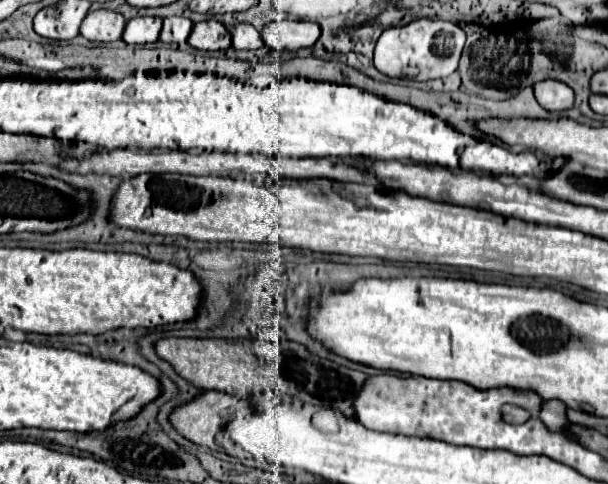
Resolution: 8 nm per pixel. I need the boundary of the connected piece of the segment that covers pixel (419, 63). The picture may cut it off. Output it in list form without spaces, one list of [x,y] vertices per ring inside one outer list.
[[[417,19],[405,27],[385,29],[375,45],[373,63],[381,73],[389,77],[431,81],[447,77],[457,69],[463,45],[465,33],[461,27],[439,19]]]

